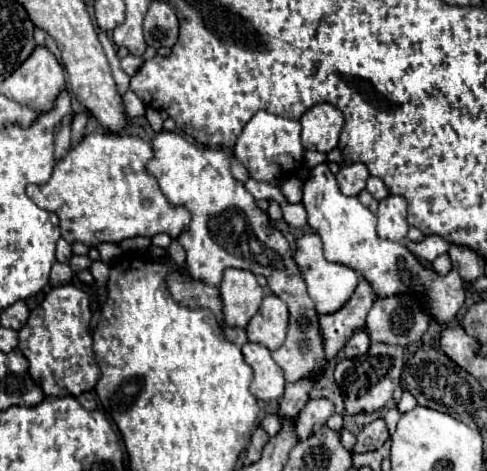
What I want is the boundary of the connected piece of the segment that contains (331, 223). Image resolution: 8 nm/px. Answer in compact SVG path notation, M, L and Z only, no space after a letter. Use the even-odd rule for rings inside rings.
M321 163L313 167L303 181L303 205L309 217L309 225L319 237L323 239L325 245L325 257L333 263L343 263L361 273L371 285L373 291L379 297L389 297L397 295L403 291L415 291L423 295L427 313L439 321L451 321L459 307L465 301L465 291L463 291L463 279L459 277L457 269L453 267L447 275L437 275L431 265L421 263L417 257L413 257L405 245L395 243L395 241L385 241L377 235L377 217L371 213L367 207L359 203L357 197L347 197L339 191L337 179L327 167L327 163Z

